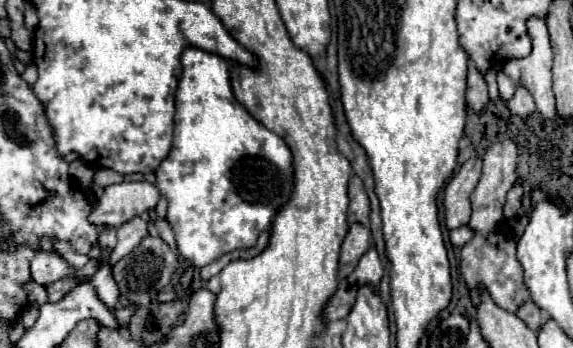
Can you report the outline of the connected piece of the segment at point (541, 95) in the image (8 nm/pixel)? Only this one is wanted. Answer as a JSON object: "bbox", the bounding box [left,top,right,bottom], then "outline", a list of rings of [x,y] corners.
{"bbox":[502,16,556,132],"outline":[[[530,16],[526,22],[526,28],[528,28],[528,36],[532,42],[532,52],[524,58],[508,58],[502,66],[502,72],[506,72],[516,84],[520,84],[532,92],[536,110],[546,118],[546,130],[550,132],[552,118],[556,114],[556,106],[554,106],[554,94],[552,94],[552,48],[548,42],[548,28],[540,16]]]}

